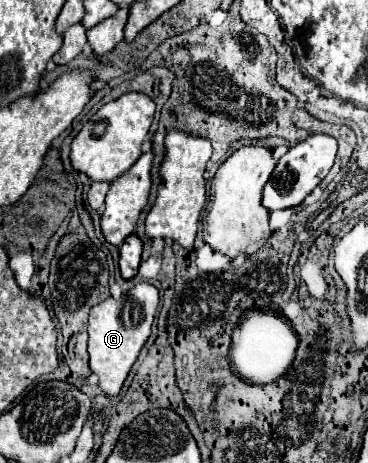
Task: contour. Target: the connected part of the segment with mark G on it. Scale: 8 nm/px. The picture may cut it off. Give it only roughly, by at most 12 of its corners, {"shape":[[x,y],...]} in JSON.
{"shape":[[138,283],[90,309],[90,369],[120,393],[160,293]]}

